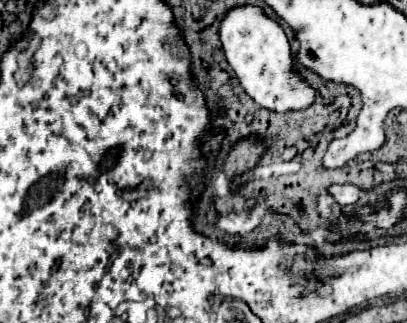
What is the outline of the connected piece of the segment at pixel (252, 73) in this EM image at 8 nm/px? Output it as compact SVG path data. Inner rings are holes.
M234 7L220 25L220 39L226 59L240 79L242 89L260 105L272 111L298 111L314 101L314 91L292 71L290 43L284 29L268 19L260 7Z

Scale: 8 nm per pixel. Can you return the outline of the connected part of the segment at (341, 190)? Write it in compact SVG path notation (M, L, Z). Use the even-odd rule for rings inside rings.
M330 185L326 187L326 191L332 195L332 199L338 203L338 205L352 205L358 201L360 197L360 189L352 189L352 187L344 187L344 185Z

